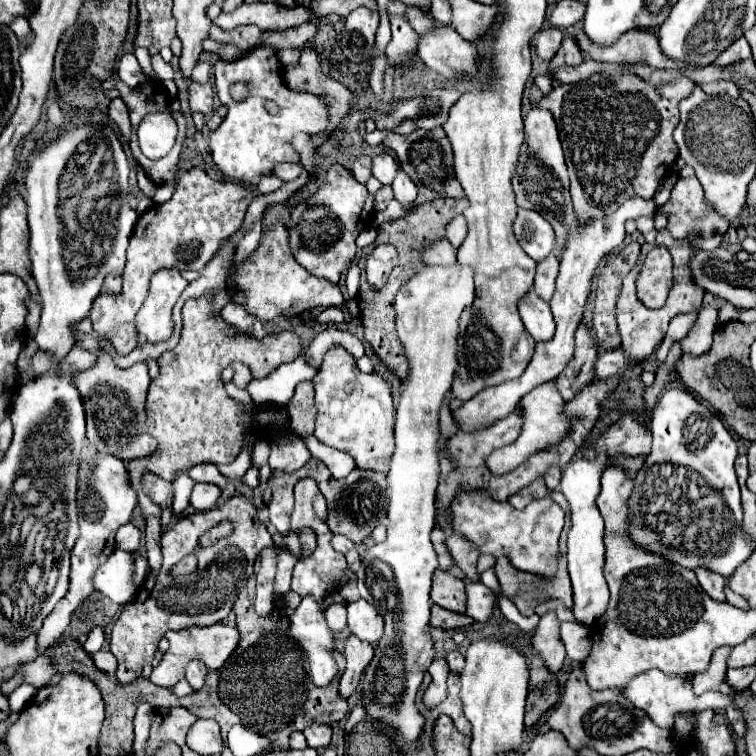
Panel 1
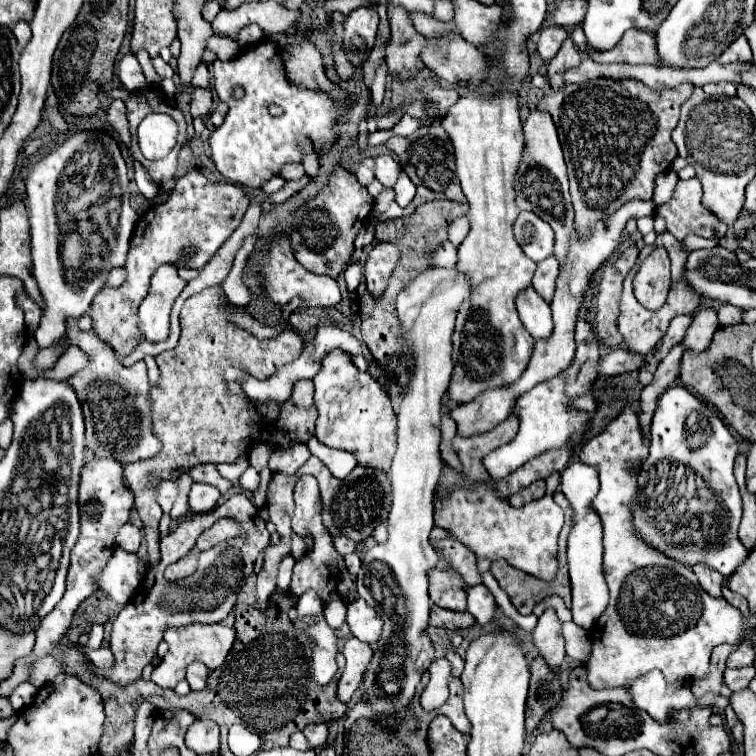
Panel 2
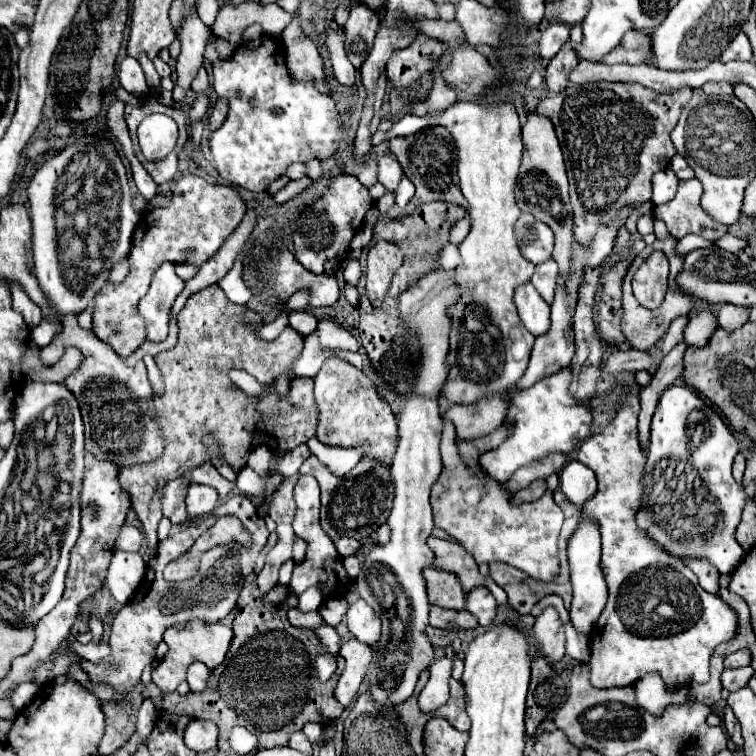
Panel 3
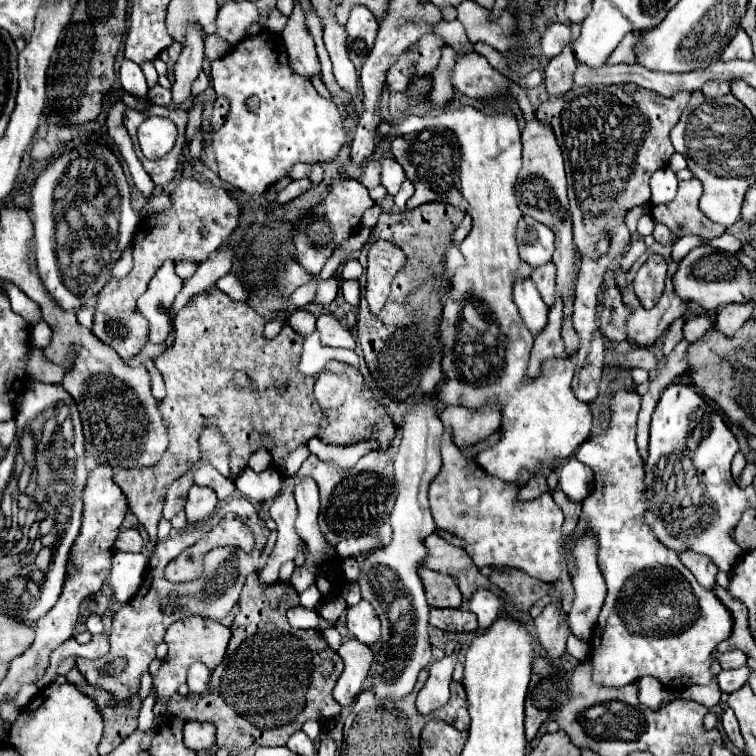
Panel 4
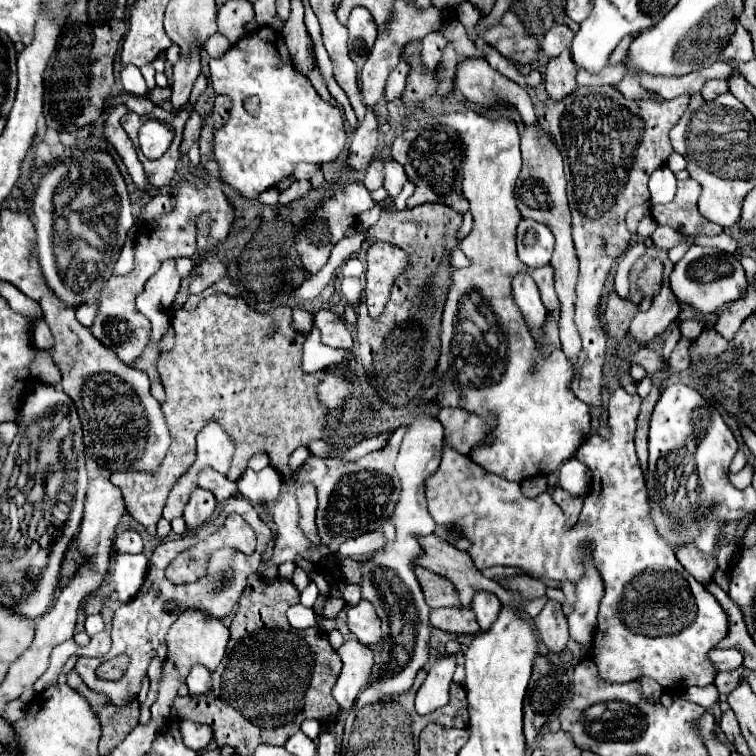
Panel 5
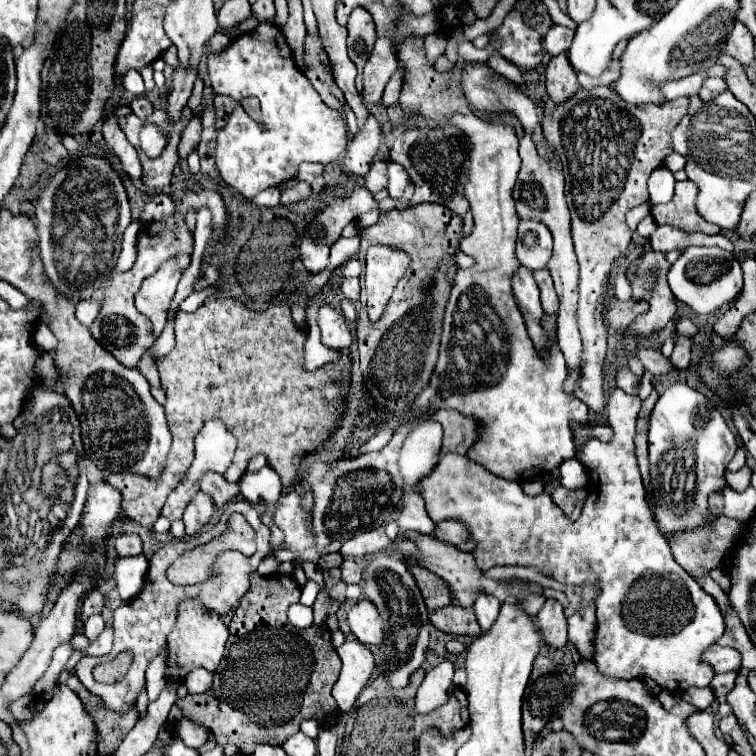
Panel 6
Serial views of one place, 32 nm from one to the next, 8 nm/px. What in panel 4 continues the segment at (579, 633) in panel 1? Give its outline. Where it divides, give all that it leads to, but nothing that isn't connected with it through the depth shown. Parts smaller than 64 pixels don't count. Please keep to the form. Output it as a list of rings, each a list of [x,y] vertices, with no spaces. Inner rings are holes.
[[[568,636],[568,654],[572,654],[574,658],[578,658],[578,660],[588,660],[590,658],[590,644],[586,644],[586,642],[582,642],[582,640],[578,640],[576,636]]]

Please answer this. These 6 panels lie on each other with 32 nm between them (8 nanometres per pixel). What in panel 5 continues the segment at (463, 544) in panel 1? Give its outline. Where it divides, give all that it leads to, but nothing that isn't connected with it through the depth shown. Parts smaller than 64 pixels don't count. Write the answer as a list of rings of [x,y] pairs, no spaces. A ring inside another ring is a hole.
[[[436,534],[420,536],[420,546],[424,548],[424,552],[422,552],[418,564],[424,566],[424,568],[428,568],[428,570],[432,570],[432,572],[436,572],[436,574],[440,574],[440,576],[444,576],[444,578],[448,578],[448,580],[452,582],[452,586],[456,586],[456,592],[458,592],[458,596],[460,596],[460,604],[462,604],[462,606],[470,608],[470,604],[472,604],[476,592],[480,592],[480,590],[486,590],[486,592],[496,594],[496,596],[500,598],[502,604],[508,604],[510,600],[518,600],[518,598],[520,598],[518,592],[514,592],[514,590],[506,590],[500,582],[482,576],[482,572],[472,564],[472,560],[466,558],[466,552],[454,548],[452,544],[448,544],[446,540],[438,538]]]

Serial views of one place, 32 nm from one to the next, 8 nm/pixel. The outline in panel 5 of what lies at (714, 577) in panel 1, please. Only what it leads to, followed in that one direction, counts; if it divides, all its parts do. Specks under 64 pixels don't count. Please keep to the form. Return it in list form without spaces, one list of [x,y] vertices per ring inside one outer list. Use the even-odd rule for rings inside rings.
[[[686,540],[682,546],[674,548],[678,562],[700,582],[706,584],[708,580],[712,580],[712,572],[718,568],[718,562],[712,554],[704,554],[696,548],[694,540]]]

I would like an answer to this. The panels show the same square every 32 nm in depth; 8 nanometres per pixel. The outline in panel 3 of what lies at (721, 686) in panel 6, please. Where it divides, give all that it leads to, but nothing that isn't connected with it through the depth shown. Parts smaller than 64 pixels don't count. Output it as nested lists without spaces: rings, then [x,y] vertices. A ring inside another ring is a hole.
[[[744,666],[744,668],[738,668],[738,670],[724,670],[722,676],[720,676],[722,688],[728,690],[728,692],[736,692],[736,690],[740,690],[748,684],[752,674],[754,674],[754,670],[750,666]]]

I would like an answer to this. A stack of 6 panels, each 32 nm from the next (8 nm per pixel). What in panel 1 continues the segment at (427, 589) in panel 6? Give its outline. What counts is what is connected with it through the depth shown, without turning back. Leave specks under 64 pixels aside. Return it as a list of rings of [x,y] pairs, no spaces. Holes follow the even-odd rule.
[[[438,570],[432,576],[432,590],[430,598],[434,604],[452,610],[452,612],[466,612],[466,592],[464,592],[464,580],[446,572]]]

